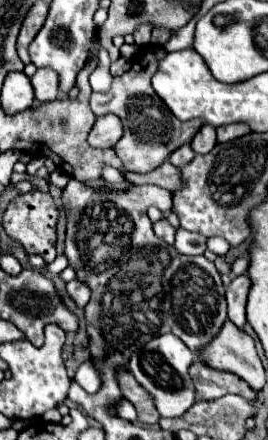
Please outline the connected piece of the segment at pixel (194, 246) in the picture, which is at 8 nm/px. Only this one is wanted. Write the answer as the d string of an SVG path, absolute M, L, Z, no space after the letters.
M184 228L176 230L176 242L174 248L180 254L204 254L206 250L206 238L196 232L188 232Z

